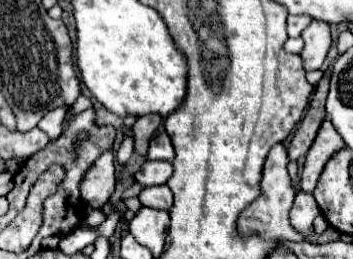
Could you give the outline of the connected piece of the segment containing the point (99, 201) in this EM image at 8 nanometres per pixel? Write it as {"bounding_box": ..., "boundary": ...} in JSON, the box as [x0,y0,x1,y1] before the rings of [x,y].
{"bounding_box":[80,148,116,208],"boundary":[[[110,148],[104,152],[92,168],[86,172],[84,180],[80,182],[80,198],[90,208],[104,208],[114,194],[116,172],[114,172],[114,154],[116,150]]]}

